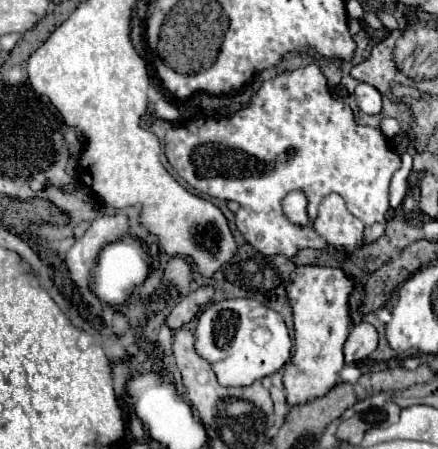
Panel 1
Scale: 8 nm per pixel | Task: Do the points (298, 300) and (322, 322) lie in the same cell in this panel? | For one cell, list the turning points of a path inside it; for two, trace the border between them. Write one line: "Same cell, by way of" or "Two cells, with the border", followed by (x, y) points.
Same cell, by way of (320, 308)

